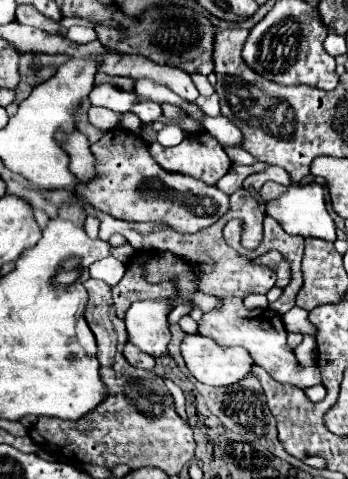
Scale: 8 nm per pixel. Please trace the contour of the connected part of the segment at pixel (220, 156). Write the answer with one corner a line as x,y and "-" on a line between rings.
208,132
186,136
178,146
164,148
158,142
150,144
152,158
168,172
182,172
216,184
232,166
224,148

